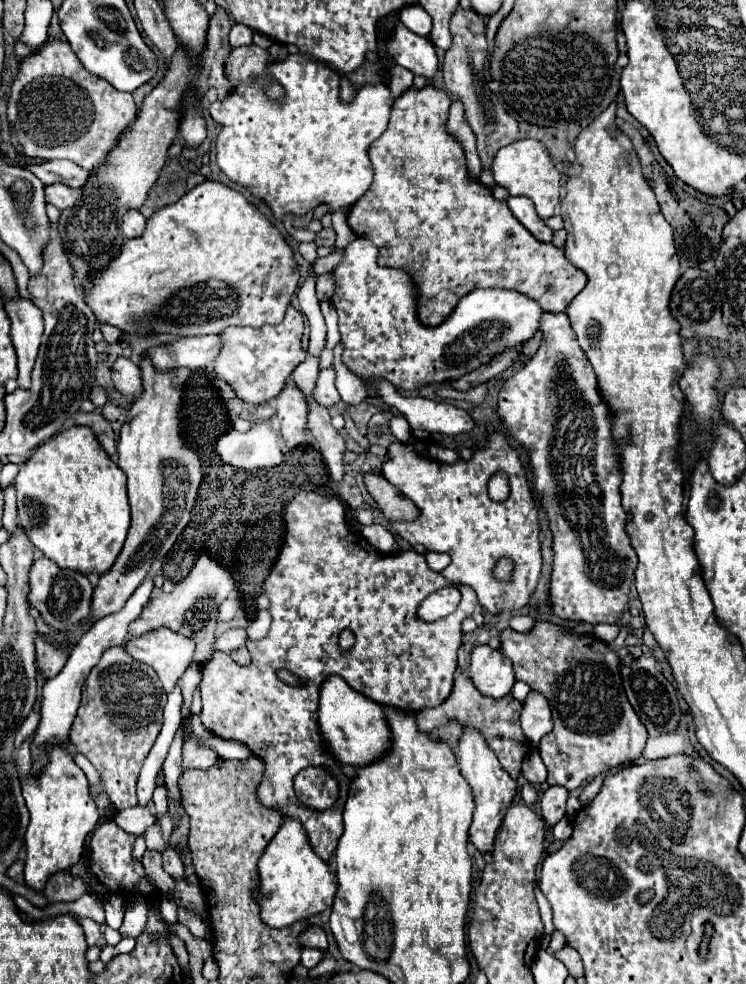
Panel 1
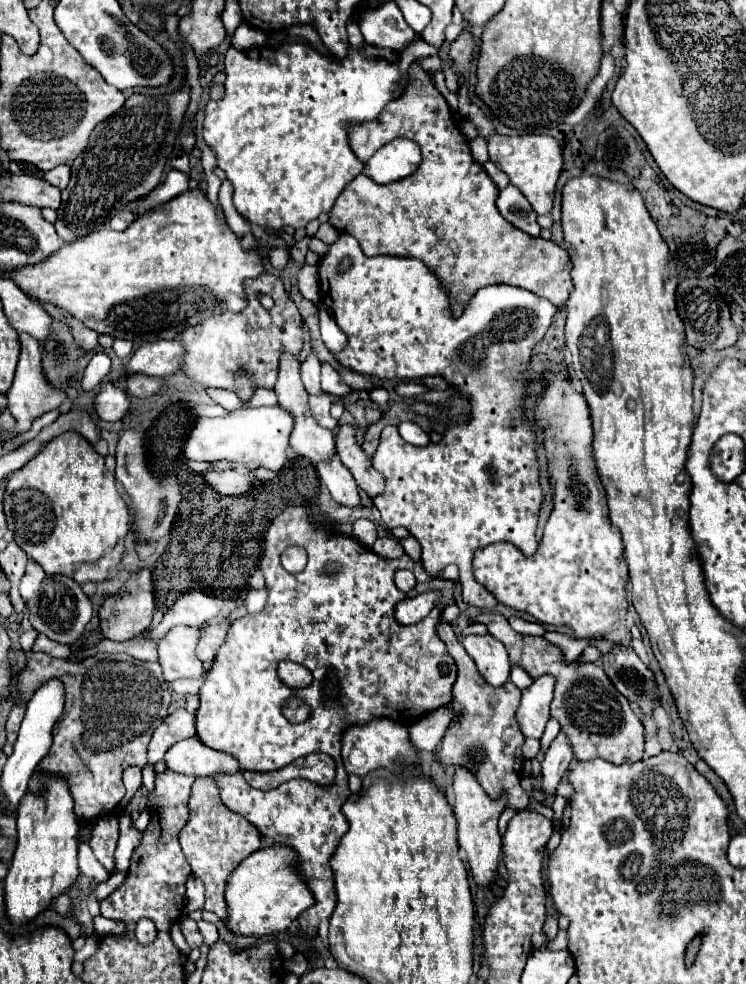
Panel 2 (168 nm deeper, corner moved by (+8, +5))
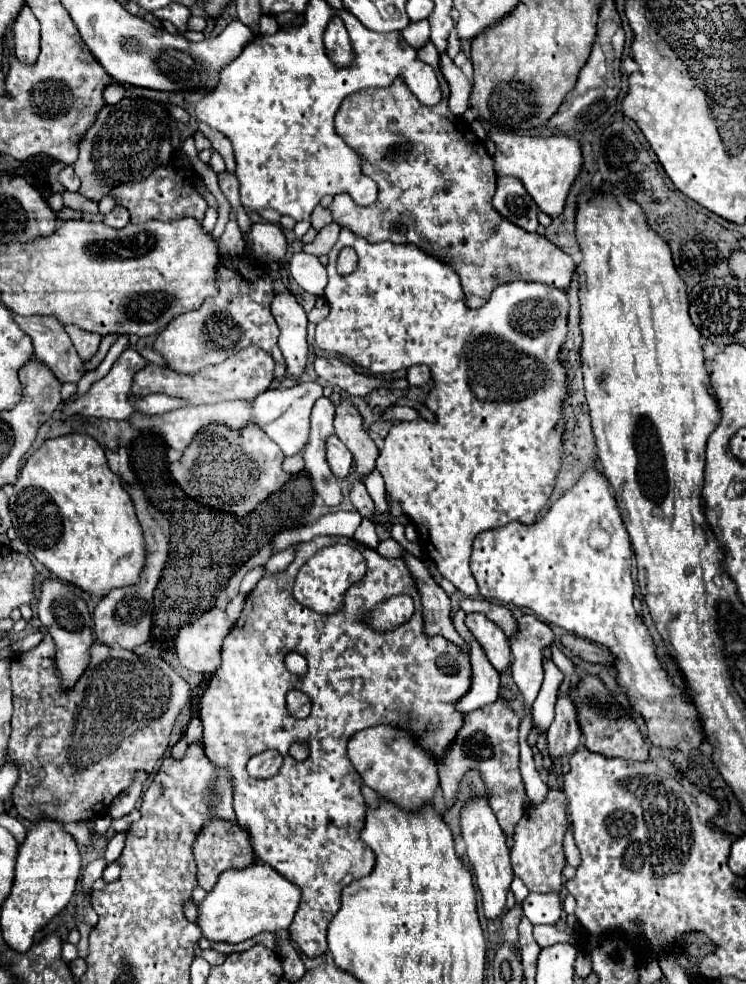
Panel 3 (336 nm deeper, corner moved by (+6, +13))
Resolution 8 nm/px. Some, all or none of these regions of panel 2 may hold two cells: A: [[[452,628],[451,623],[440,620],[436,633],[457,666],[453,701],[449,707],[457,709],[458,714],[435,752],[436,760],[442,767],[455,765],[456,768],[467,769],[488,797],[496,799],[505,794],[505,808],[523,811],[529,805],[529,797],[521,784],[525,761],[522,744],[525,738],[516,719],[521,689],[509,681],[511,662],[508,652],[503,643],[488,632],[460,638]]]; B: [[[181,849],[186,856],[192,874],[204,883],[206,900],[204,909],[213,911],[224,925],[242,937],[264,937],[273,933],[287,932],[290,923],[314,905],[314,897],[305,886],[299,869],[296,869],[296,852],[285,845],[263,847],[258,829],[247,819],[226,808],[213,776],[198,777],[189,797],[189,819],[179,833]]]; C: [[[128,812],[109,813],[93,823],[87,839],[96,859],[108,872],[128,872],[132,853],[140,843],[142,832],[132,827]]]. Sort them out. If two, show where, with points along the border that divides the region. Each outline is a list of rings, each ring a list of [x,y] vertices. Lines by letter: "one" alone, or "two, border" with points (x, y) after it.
A: two, border (460, 638), (462, 648), (489, 684), (499, 686), (508, 681)
B: two, border (263, 847), (252, 852), (227, 877), (223, 892), (226, 905), (224, 920)
C: two, border (118, 813), (118, 839), (114, 851), (114, 866), (111, 872)

